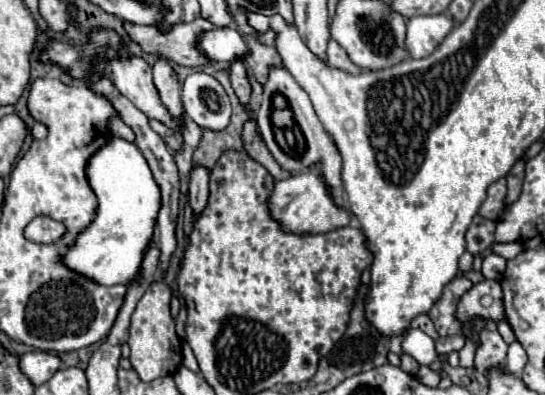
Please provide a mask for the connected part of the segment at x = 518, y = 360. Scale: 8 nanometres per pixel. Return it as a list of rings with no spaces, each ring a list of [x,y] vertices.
[[[512,342],[510,344],[510,348],[508,348],[508,358],[506,358],[506,368],[514,374],[514,376],[522,376],[522,370],[524,370],[524,366],[526,366],[526,360],[528,360],[528,356],[526,356],[526,352],[524,352],[524,348],[518,344],[518,342]]]

